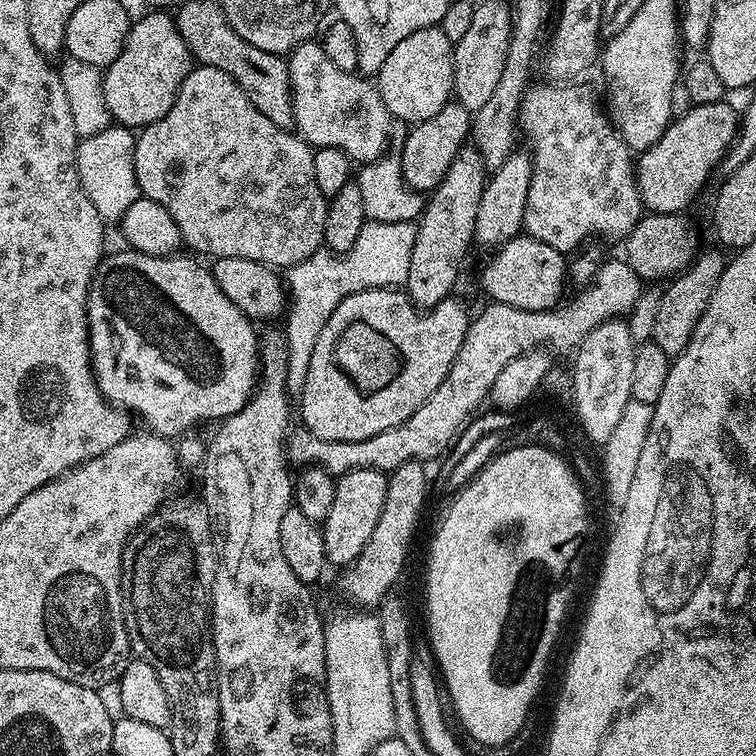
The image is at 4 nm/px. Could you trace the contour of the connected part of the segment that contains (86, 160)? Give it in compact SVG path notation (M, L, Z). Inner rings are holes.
M109 126L101 130L98 134L93 136L85 136L77 143L76 146L76 165L78 166L78 178L80 179L80 185L82 190L90 198L90 202L94 202L94 210L98 210L100 217L106 222L118 222L122 218L122 214L132 205L135 200L140 199L140 187L136 181L136 175L134 174L134 150L136 149L137 133L131 128L123 126Z

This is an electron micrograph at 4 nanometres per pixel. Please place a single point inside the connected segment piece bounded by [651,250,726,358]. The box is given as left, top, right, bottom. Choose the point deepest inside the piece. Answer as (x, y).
(681, 306)

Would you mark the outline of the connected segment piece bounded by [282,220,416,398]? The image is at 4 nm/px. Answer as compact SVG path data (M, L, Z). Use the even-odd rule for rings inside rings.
M368 220L362 226L362 232L354 241L354 246L343 254L328 251L321 246L310 258L298 262L286 272L286 319L282 331L288 343L288 369L286 370L286 386L288 395L298 398L304 393L306 386L306 370L310 370L310 354L314 354L314 342L318 334L322 334L322 326L330 322L330 314L350 294L361 292L367 288L394 288L407 285L410 270L410 254L414 250L416 224L411 220L406 222L378 222Z

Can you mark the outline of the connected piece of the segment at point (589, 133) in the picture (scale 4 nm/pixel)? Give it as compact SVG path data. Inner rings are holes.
M580 82L543 83L533 83L520 102L518 128L523 139L524 136L528 139L527 147L532 157L523 231L565 254L575 253L575 248L586 243L591 236L623 241L645 211L634 175L634 152L612 127L611 119L602 111L601 101L600 104L596 101L590 89L583 88Z

